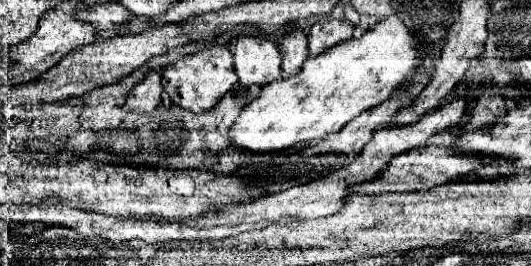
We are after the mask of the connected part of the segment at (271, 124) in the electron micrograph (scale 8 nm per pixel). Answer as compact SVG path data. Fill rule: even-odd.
M391 16L389 20L383 20L375 28L367 30L361 36L361 40L351 38L347 42L337 44L337 48L329 48L329 52L323 52L321 56L307 58L303 70L297 76L281 78L267 84L265 88L261 88L257 98L241 110L239 118L229 128L231 144L243 152L255 152L255 154L283 152L299 142L319 140L325 134L341 130L347 122L351 122L361 112L385 102L391 90L401 86L405 76L413 74L415 70L413 66L417 66L421 60L421 54L415 50L415 44L417 42L411 36L409 28L403 24L403 20Z

